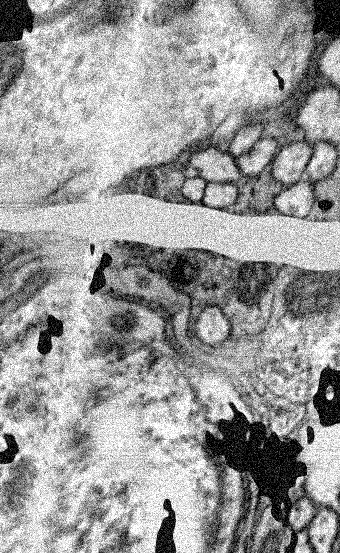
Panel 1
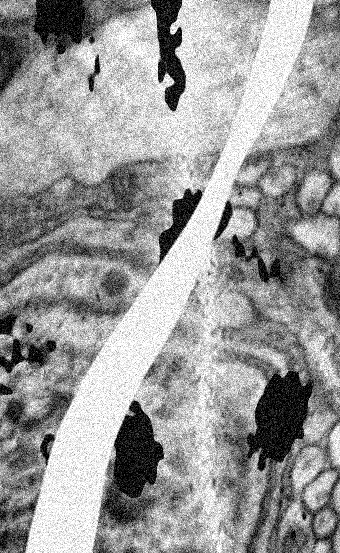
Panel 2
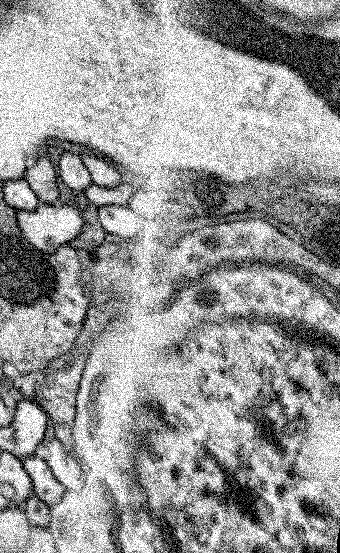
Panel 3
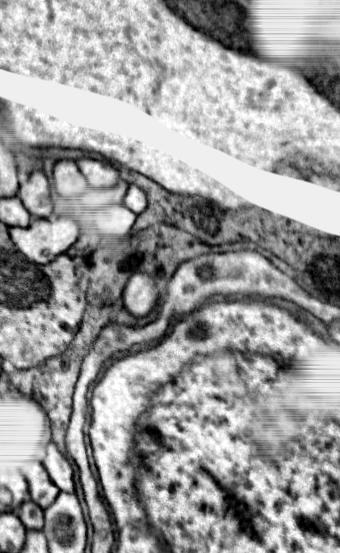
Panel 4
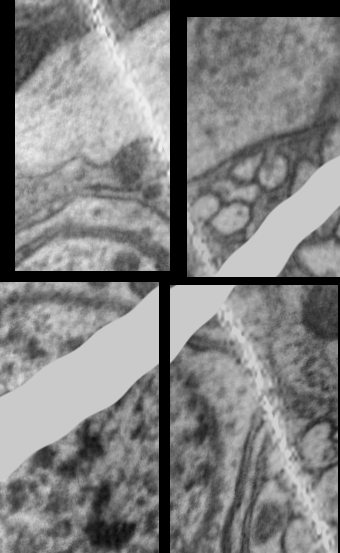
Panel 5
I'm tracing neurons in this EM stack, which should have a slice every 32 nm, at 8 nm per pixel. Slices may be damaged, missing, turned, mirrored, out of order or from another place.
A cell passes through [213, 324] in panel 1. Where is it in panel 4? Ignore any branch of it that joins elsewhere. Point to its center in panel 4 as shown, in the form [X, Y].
[141, 296]

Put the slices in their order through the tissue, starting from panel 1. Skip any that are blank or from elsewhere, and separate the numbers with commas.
1, 2, 5, 3, 4

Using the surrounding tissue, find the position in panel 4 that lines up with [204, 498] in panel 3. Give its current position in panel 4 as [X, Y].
[201, 514]

